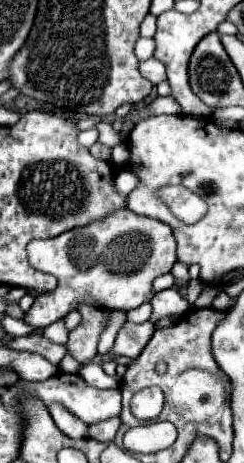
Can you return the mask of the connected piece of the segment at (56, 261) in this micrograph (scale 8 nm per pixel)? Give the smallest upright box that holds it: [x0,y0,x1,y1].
[23,209,177,329]

